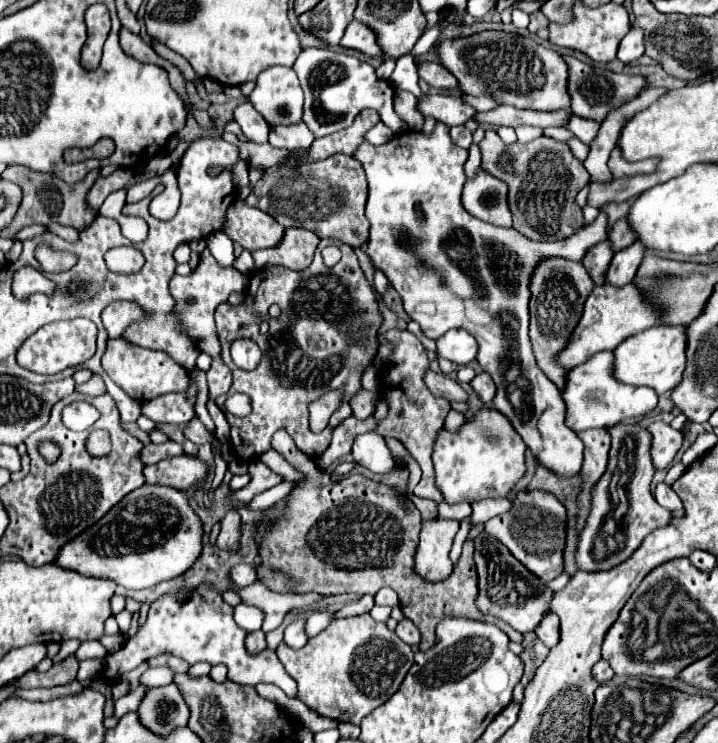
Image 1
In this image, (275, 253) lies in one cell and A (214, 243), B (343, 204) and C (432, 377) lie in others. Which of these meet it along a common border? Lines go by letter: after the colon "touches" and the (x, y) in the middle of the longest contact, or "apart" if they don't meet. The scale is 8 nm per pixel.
A: apart
B: touches (305, 229)
C: apart

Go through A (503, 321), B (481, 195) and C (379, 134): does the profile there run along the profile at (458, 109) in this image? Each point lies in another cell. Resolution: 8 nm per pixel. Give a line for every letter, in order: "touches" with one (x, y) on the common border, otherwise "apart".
A: touches (444, 123)
B: apart
C: apart

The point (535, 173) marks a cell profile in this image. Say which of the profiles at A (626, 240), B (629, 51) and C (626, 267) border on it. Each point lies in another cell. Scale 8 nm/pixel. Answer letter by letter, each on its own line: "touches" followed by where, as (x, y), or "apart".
A: apart
B: apart
C: apart

